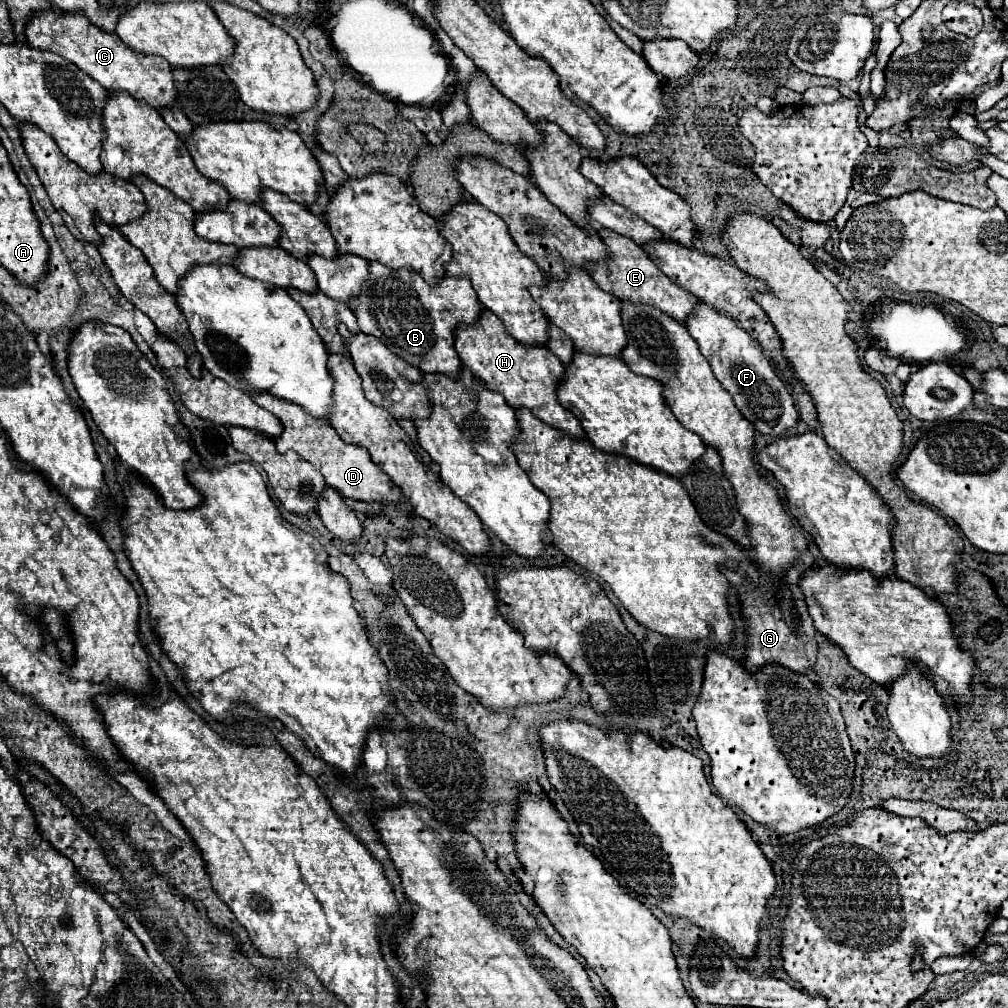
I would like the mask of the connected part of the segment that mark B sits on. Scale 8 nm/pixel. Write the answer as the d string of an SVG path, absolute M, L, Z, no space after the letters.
M370 263L370 277L366 281L366 289L362 289L362 301L358 301L358 309L352 309L360 331L378 337L384 345L402 357L408 365L418 367L422 373L442 373L446 377L460 377L460 357L454 349L454 329L460 325L474 325L482 315L482 305L466 279L444 277L440 285L426 285L426 281L414 273L412 269L386 269L382 263Z

